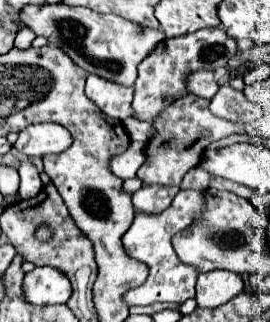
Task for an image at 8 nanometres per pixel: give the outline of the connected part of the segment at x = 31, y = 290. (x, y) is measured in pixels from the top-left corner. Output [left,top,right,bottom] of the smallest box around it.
[22,266,70,306]

